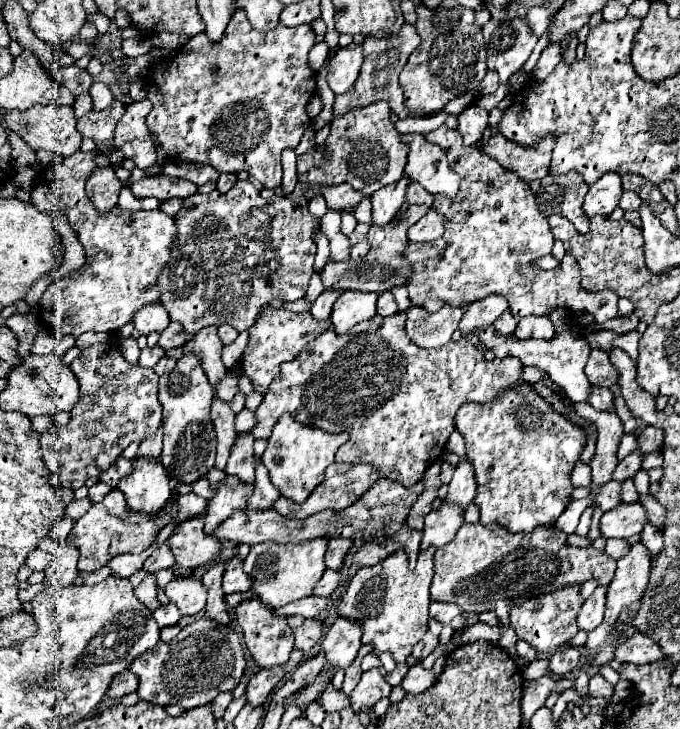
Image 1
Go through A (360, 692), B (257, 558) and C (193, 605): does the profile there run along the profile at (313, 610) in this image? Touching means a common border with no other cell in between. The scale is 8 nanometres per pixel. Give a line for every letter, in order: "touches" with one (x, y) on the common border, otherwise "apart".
A: apart
B: touches (292, 601)
C: apart

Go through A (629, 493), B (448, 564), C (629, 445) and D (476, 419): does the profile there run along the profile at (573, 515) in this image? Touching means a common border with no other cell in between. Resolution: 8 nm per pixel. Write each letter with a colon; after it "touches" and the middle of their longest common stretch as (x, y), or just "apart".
A: apart
B: touches (560, 529)
C: apart
D: touches (563, 511)

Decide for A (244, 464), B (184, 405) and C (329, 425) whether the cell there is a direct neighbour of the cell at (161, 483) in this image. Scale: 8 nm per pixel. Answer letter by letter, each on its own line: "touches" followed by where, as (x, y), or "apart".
A: apart
B: touches (164, 468)
C: apart

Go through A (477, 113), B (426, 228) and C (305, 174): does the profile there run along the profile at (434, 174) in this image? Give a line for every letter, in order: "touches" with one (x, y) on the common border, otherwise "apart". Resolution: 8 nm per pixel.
A: apart
B: apart
C: touches (407, 154)

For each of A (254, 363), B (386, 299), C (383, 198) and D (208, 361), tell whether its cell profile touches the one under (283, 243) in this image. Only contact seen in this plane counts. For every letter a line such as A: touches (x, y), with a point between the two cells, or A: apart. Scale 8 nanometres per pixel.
A: touches (256, 318)
B: apart
C: apart
D: touches (205, 327)

